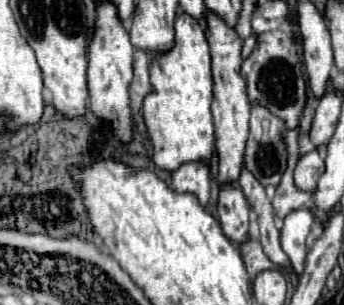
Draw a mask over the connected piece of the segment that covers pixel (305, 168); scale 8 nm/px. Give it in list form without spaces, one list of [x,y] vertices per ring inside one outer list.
[[[312,150],[298,160],[298,166],[294,170],[294,182],[300,190],[314,192],[322,174],[324,174],[324,158],[318,154],[318,150]]]

